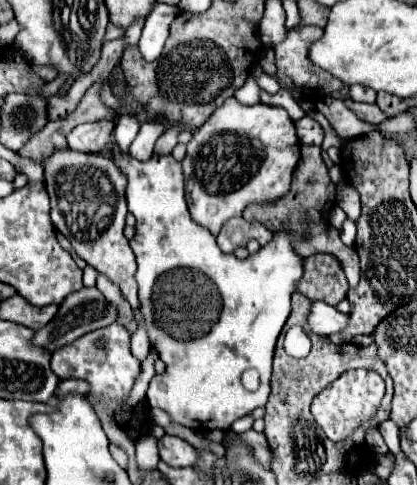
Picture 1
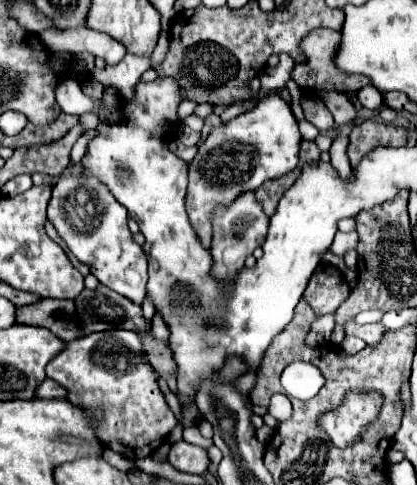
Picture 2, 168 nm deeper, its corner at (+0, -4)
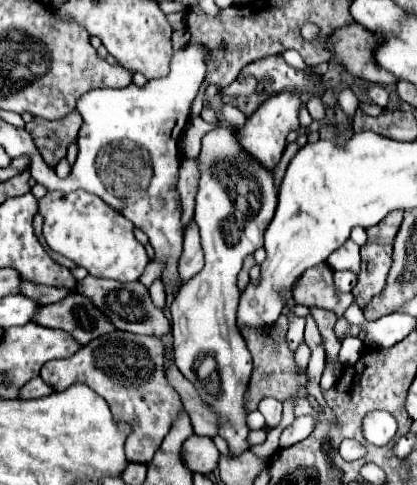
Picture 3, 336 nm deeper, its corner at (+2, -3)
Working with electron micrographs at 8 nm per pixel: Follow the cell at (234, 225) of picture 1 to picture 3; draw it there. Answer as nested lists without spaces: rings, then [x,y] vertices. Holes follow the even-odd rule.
[[[219,125],[217,129],[209,131],[207,133],[207,145],[201,147],[201,153],[197,157],[199,161],[199,191],[197,191],[197,205],[195,205],[195,223],[201,231],[201,247],[203,247],[203,253],[205,253],[205,267],[199,275],[195,275],[191,281],[183,283],[175,295],[175,301],[171,303],[171,315],[173,315],[173,337],[175,337],[175,343],[173,343],[173,349],[175,349],[175,365],[177,369],[191,381],[197,385],[197,391],[199,395],[219,413],[219,421],[221,421],[221,431],[219,435],[227,439],[231,451],[235,455],[241,455],[243,451],[249,449],[247,445],[247,433],[249,433],[249,427],[245,423],[245,417],[247,417],[247,411],[243,409],[243,393],[245,393],[245,387],[249,383],[249,375],[251,375],[251,369],[253,369],[253,363],[251,363],[251,355],[245,347],[245,341],[241,339],[241,333],[237,329],[237,305],[239,305],[239,289],[237,289],[237,275],[243,267],[243,259],[257,251],[259,247],[263,247],[263,233],[267,229],[267,225],[271,223],[273,215],[275,215],[275,207],[277,207],[277,187],[275,187],[275,179],[273,179],[273,171],[261,167],[261,165],[255,165],[255,171],[259,175],[255,175],[257,183],[259,183],[259,189],[261,189],[261,209],[255,217],[251,219],[245,219],[239,227],[239,241],[235,245],[229,245],[225,241],[225,235],[223,235],[223,221],[233,217],[235,215],[235,203],[229,195],[229,189],[221,183],[219,177],[213,175],[213,165],[215,165],[215,159],[219,159],[219,155],[227,155],[227,157],[249,157],[245,153],[245,149],[239,145],[239,139],[237,139],[237,133],[225,125]],[[205,353],[205,355],[213,355],[215,361],[217,361],[217,373],[219,373],[219,379],[221,379],[221,391],[217,395],[209,393],[201,381],[197,379],[197,373],[195,373],[195,361],[197,357]]]

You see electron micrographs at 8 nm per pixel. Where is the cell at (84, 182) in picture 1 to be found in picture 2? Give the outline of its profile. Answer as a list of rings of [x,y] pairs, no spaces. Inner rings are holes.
[[[81,166],[69,168],[53,186],[53,196],[47,210],[49,222],[55,226],[57,234],[67,242],[67,248],[77,256],[79,262],[87,264],[91,274],[107,288],[141,304],[145,298],[147,282],[147,258],[139,244],[131,238],[127,228],[127,210],[121,206],[113,194],[95,178],[85,176]],[[95,206],[93,228],[91,228],[91,208]]]

